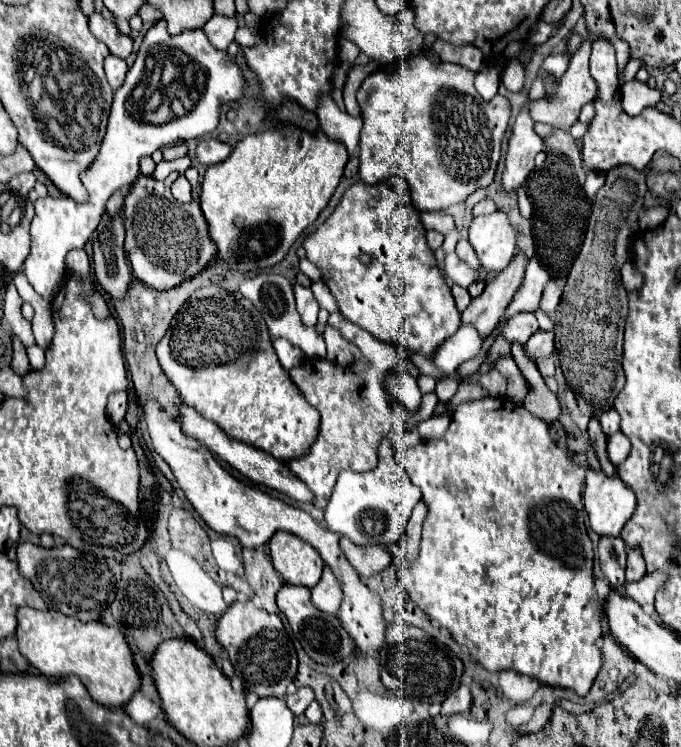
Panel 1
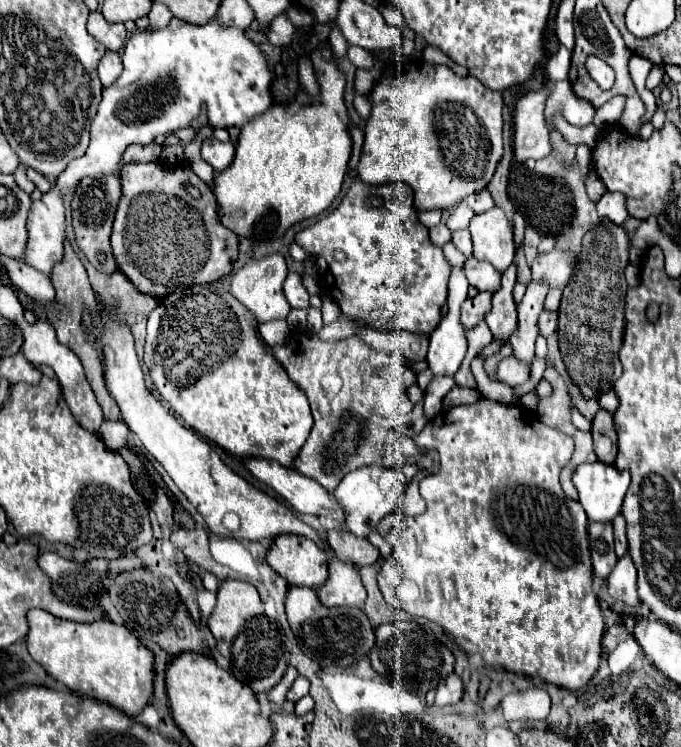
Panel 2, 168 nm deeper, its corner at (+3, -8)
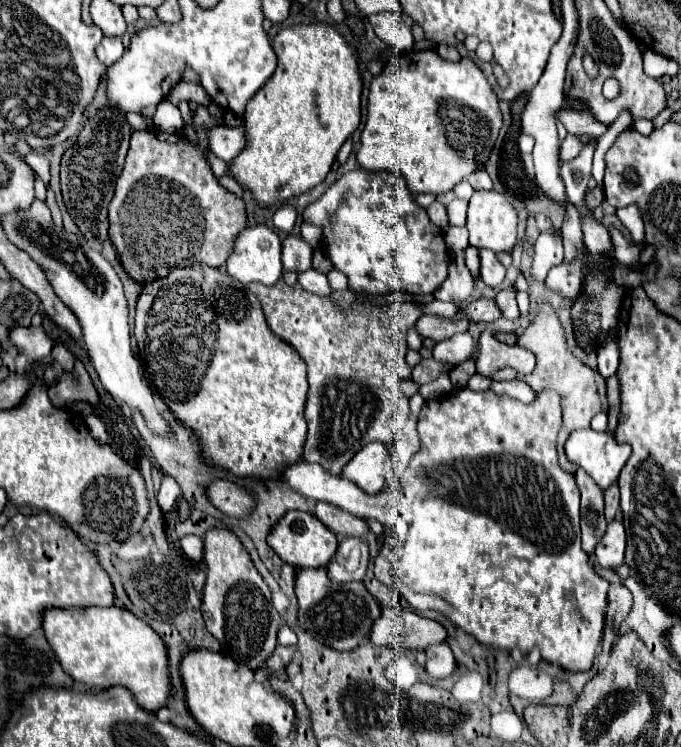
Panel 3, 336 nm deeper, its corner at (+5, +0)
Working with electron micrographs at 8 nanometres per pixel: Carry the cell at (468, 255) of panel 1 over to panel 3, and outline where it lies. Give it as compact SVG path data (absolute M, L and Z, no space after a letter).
M454 198L448 204L448 218L450 218L452 226L458 226L458 228L466 226L466 206L468 206L468 202L458 200L458 198Z

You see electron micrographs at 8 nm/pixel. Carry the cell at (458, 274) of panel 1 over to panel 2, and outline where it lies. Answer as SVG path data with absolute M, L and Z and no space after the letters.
M470 258L464 266L464 274L472 286L476 286L480 292L496 292L500 288L500 274L498 270L486 262Z

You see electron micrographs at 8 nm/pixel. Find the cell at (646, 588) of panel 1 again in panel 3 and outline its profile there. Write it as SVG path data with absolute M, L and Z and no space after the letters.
M614 520L612 524L608 524L608 530L606 530L604 538L600 540L600 544L596 546L594 556L602 568L616 570L624 562L624 548L626 548L624 526L622 526L622 522Z

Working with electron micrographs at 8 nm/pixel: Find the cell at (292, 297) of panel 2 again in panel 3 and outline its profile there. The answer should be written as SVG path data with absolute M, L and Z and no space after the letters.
M288 236L282 242L282 266L286 272L310 270L312 248L300 236Z

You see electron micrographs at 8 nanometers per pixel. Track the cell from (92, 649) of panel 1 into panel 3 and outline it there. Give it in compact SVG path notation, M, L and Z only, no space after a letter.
M46 608L42 612L42 632L56 652L60 666L90 688L124 686L134 694L136 704L146 712L156 712L168 702L168 658L160 636L126 608Z

